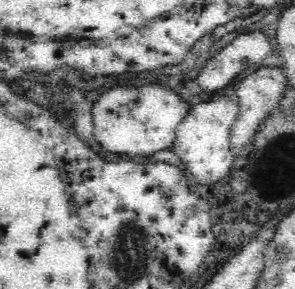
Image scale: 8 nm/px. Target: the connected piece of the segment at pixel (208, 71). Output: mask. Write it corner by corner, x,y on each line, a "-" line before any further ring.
252,31
252,33
244,33
238,35
232,43
228,43
214,59
210,59
204,67
204,71
198,75
198,84
204,90
213,92
221,90
233,81
234,77
242,75
246,69
250,69
250,65
260,65
260,63
268,63
272,61
272,45
268,41
268,35
264,31

